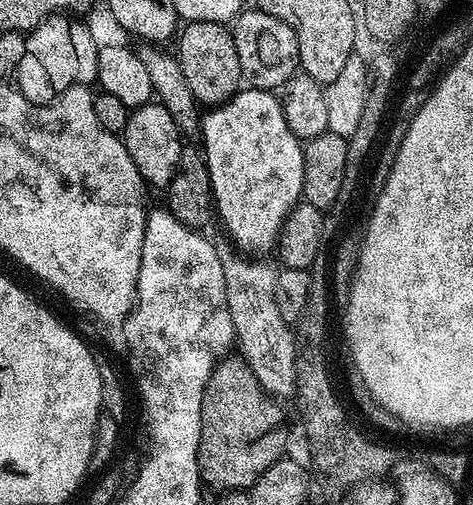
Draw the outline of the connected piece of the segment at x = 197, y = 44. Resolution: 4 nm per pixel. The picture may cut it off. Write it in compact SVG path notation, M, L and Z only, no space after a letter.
M187 21L179 31L177 63L197 102L217 106L230 99L242 84L240 60L237 57L233 33L227 25L214 22Z

